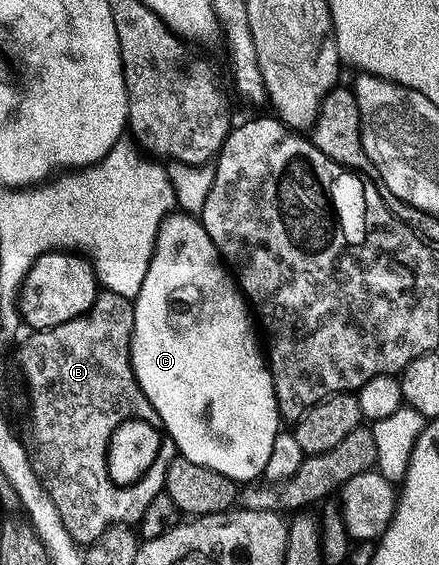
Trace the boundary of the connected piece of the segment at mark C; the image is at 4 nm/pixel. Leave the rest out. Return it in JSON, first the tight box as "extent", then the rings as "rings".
{"extent":[133,212,279,484],"rings":[[[170,212],[161,221],[147,276],[143,276],[143,284],[133,302],[133,371],[139,388],[143,388],[147,400],[151,400],[155,412],[159,412],[165,425],[164,431],[171,436],[176,453],[180,457],[191,460],[203,468],[211,468],[223,476],[232,478],[238,484],[249,484],[262,477],[264,466],[270,459],[272,444],[279,431],[273,377],[269,371],[266,355],[263,353],[262,343],[259,341],[258,331],[255,329],[254,319],[251,317],[251,307],[245,295],[241,293],[234,275],[227,269],[220,252],[215,248],[211,236],[207,236],[207,232],[202,228],[200,217],[184,212]]]}

